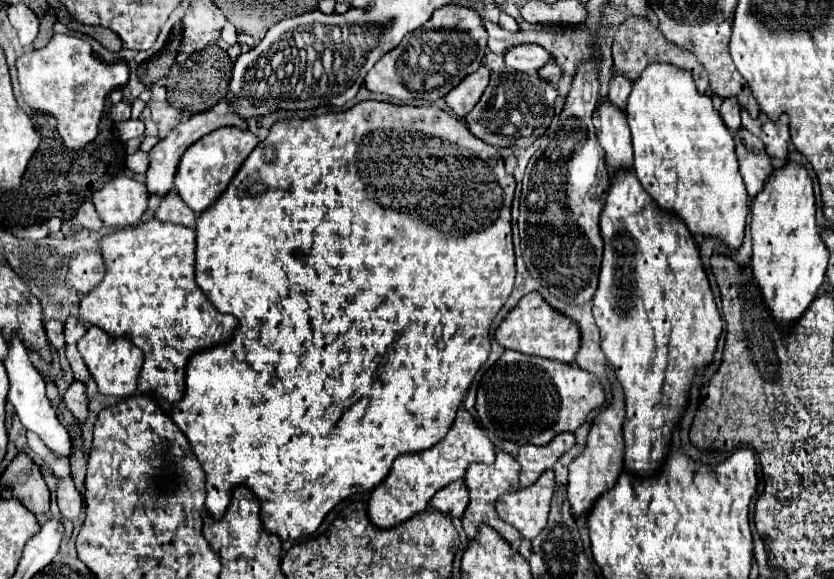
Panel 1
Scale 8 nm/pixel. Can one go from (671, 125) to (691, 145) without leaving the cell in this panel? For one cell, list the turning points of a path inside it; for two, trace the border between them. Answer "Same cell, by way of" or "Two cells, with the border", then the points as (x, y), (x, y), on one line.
Same cell, by way of (677, 139)

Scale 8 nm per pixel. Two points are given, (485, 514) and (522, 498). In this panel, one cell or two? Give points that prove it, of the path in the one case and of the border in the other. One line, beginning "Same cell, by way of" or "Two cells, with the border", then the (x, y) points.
Two cells, with the border (521, 487), (516, 492), (499, 497), (495, 503), (498, 516), (504, 522), (516, 528), (520, 532), (521, 538)

